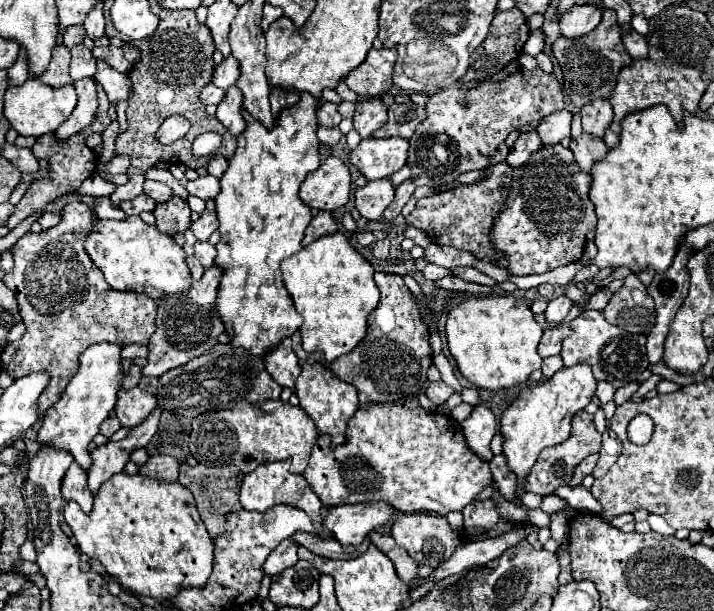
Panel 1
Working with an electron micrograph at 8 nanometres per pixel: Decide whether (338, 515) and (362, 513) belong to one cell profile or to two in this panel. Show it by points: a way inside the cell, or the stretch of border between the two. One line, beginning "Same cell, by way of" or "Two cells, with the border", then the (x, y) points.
Same cell, by way of (350, 510)

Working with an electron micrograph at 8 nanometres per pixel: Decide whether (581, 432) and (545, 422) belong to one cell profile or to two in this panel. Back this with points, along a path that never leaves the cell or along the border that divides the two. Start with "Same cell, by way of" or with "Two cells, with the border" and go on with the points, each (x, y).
Two cells, with the border (528, 474), (536, 463), (540, 452), (544, 451), (544, 448), (557, 446), (570, 437), (572, 418), (576, 415), (576, 412), (586, 409)

